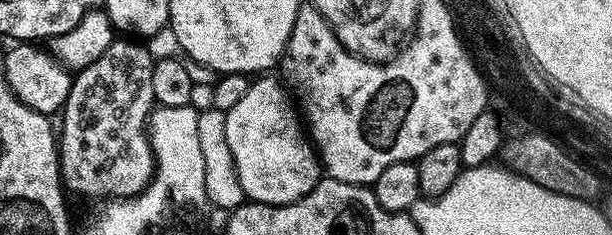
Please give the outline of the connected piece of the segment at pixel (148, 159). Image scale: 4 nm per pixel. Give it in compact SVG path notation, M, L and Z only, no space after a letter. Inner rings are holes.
M115 40L100 60L73 75L68 100L60 111L60 141L58 165L62 171L62 185L71 195L107 194L110 200L134 198L149 186L154 178L154 153L147 130L150 112L156 103L152 96L152 68L155 60L147 47L138 40Z

